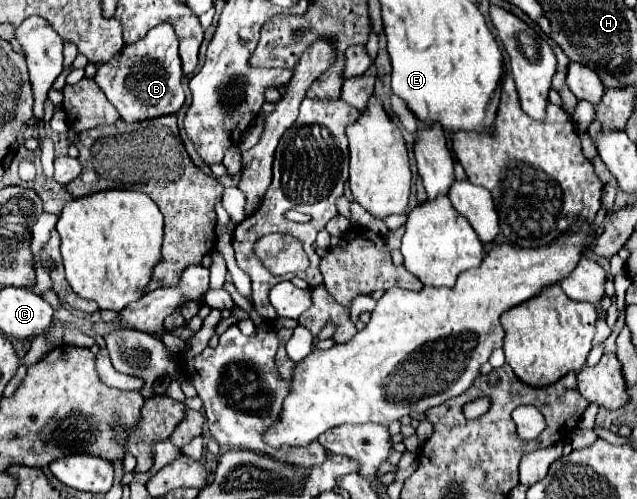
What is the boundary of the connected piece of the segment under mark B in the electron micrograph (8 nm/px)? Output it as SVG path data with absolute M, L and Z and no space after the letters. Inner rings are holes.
M161 23L153 27L141 41L125 45L105 67L97 69L95 81L115 105L119 115L133 123L141 119L151 119L159 115L173 115L185 103L185 93L181 89L181 59L179 59L179 39L171 25Z

